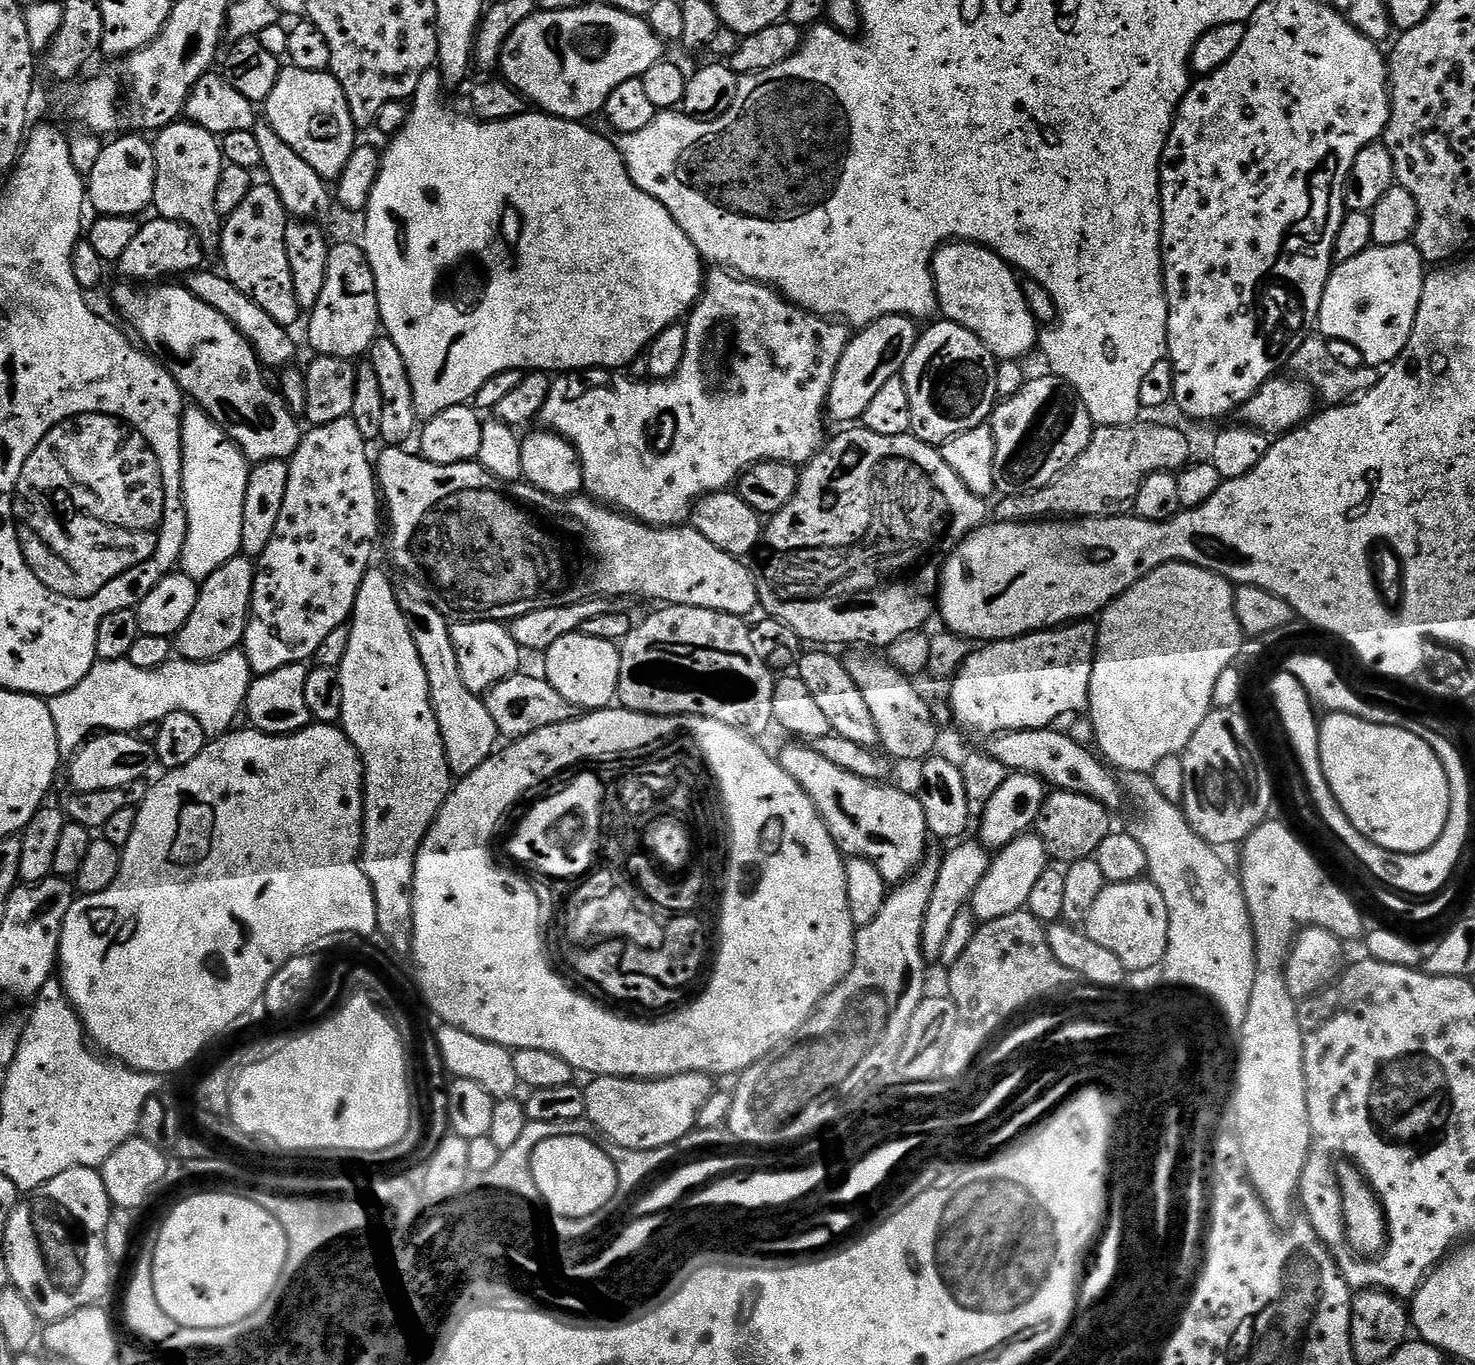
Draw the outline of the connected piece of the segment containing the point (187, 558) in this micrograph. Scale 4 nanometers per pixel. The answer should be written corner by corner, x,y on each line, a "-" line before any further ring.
185,407
182,418
182,486
188,529
178,568
191,580
203,582
214,574
214,570
241,555
242,510
246,506
249,471
250,461
237,444
200,407

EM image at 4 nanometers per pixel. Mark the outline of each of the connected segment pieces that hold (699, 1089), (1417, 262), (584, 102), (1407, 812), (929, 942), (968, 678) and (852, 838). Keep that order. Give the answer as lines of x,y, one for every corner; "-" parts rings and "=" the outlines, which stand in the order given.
704,1072
661,1076
659,1080
598,1076
587,1082
584,1088
586,1119
603,1139
618,1142
618,1146
635,1152
679,1145
696,1128
698,1110
706,1106
714,1091
713,1077
=
1415,243
1368,248
1358,258
1350,258
1350,262
1335,265
1329,271
1328,281
1320,294
1320,315
1318,328
1329,341
1341,340
1349,344
1363,363
1368,366
1387,366
1398,359
1410,334
1414,330
1414,318
1422,298
1422,286
1426,275
1426,261
1420,257
=
603,2
596,4
581,3
579,8
562,10
561,12
537,11
522,26
518,26
504,43
498,65
503,79
523,94
525,100
531,102
539,111
556,116
559,120
587,121
587,116
603,113
606,98
614,94
615,88
622,82
635,80
646,74
650,66
665,59
665,41
654,34
647,19
634,14
626,14
622,10
614,10
=
1330,712
1319,721
1316,748
1320,752
1318,763
1322,766
1324,781
1328,783
1330,790
1334,790
1334,798
1340,809
1346,814
1346,818
1350,818
1354,830
1358,830
1367,840
1382,846
1385,852
1401,852
1403,856
1409,856
1415,852
1425,852
1427,848
1434,846
1434,842
1438,842
1438,838
1442,838
1442,830
1446,826
1446,818
1450,814
1450,786
1446,778
1446,770
1442,766
1438,754
1434,754
1434,750
1430,750
1430,746
1426,742
1422,742
1422,738
1418,738
1418,734
1410,734
1410,730
1402,730
1387,722
1375,724
1373,720
1372,718
1364,719
1352,713
=
973,842
955,845
953,852
944,852
940,862
938,882
934,882
934,894
930,897
930,910
926,910
926,922
922,926
922,950
925,961
939,961
942,946
946,943
946,934
954,926
954,918
969,907
974,890
978,882
988,872
990,867
990,852
983,844
=
1073,622
1067,626
1015,636
1013,640
993,640
969,653
960,671
952,677
952,716
968,732
995,738
1001,732
1051,728
1067,712
1084,712
1088,706
1090,678
1096,661
1096,630
1092,622
=
788,743
792,744
786,745
778,752
782,770
786,770
786,774
790,774
790,778
794,778
798,786
802,786
802,790
806,790
810,802
814,802
818,814
830,830
830,838
834,838
841,853
848,858
869,860
878,870
878,874
882,874
885,885
903,884
920,867
920,862
929,847
927,844
928,840
930,841
930,833
926,826
926,814
922,814
919,799
913,793
911,796
900,788
891,788
891,783
873,782
858,774
850,774
850,770
842,770
842,766
834,766
834,762
822,758
822,754
815,752
807,743

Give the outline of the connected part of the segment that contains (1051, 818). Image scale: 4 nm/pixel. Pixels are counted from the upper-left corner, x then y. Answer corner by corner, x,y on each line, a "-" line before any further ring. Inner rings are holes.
1052,790
1047,793
1042,810
1034,825
1035,835
1044,843
1049,857
1061,865
1067,866
1076,860
1087,860
1095,857
1098,846
1102,846
1102,838
1113,831
1111,824
1113,813
1103,808
1094,798

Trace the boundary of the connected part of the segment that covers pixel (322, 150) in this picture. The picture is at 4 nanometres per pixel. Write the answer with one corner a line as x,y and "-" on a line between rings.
281,67
278,82
274,82
274,90
270,90
270,98
264,101
262,108
268,111
266,123
290,150
299,154
325,181
332,182
339,177
358,143
358,128
351,120
347,96
331,71

